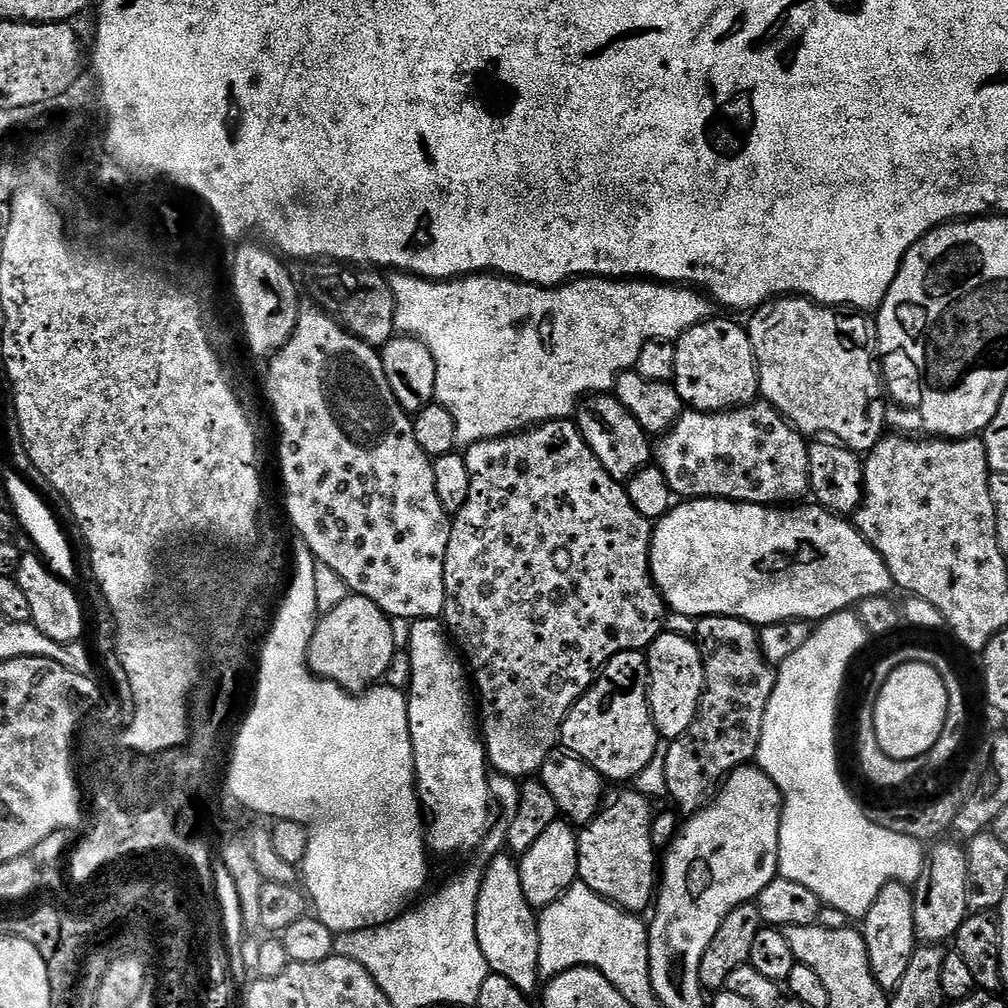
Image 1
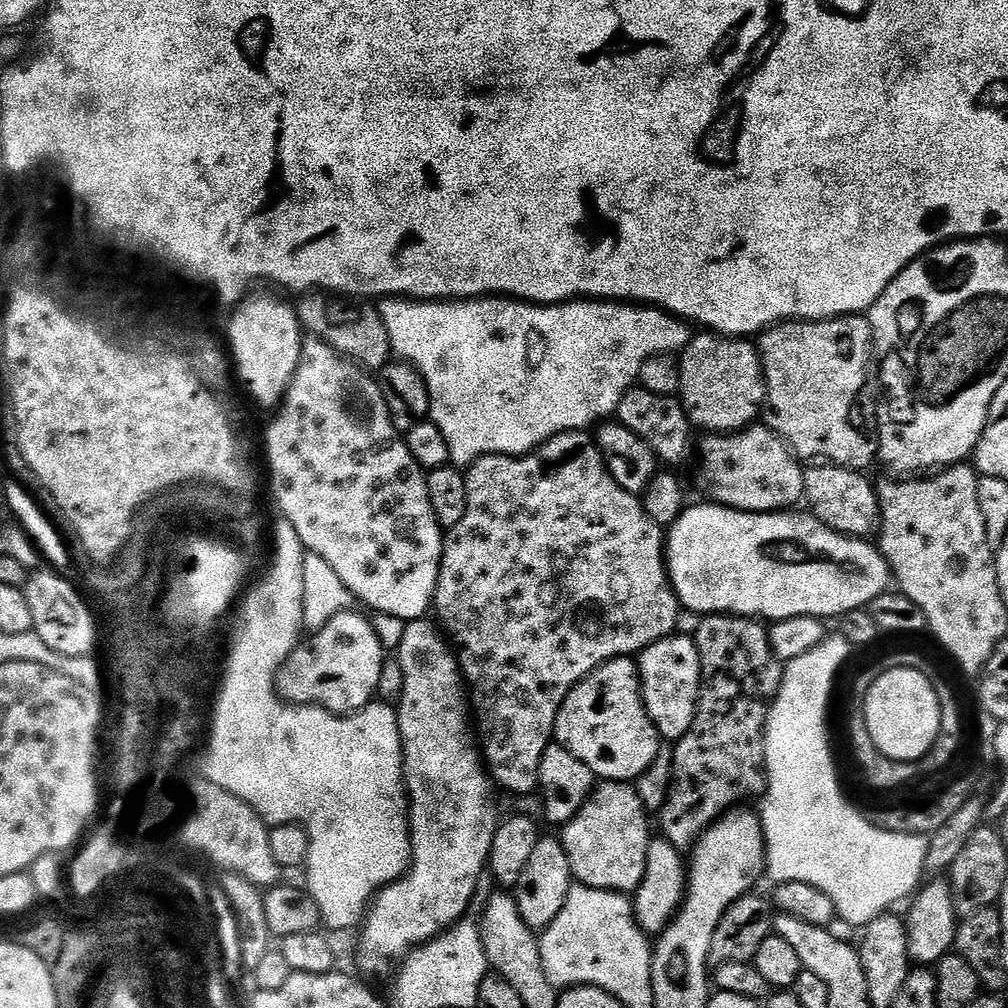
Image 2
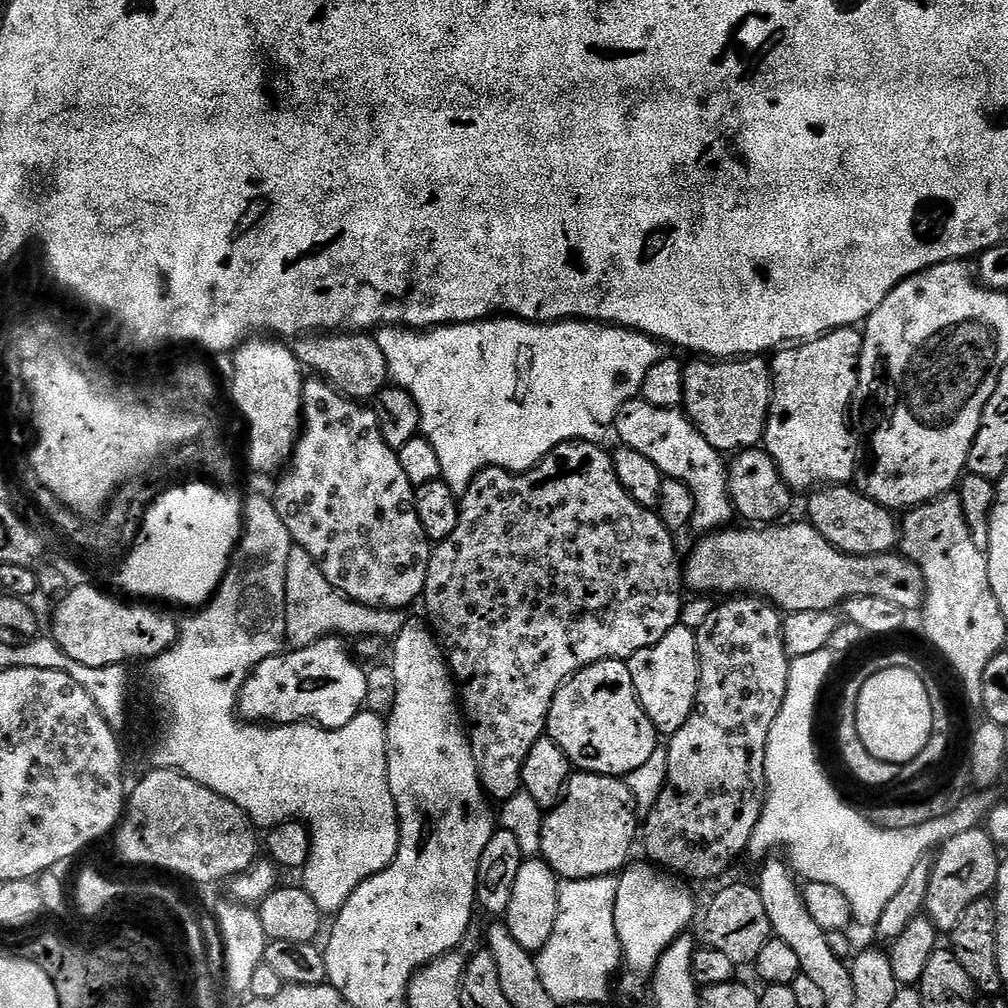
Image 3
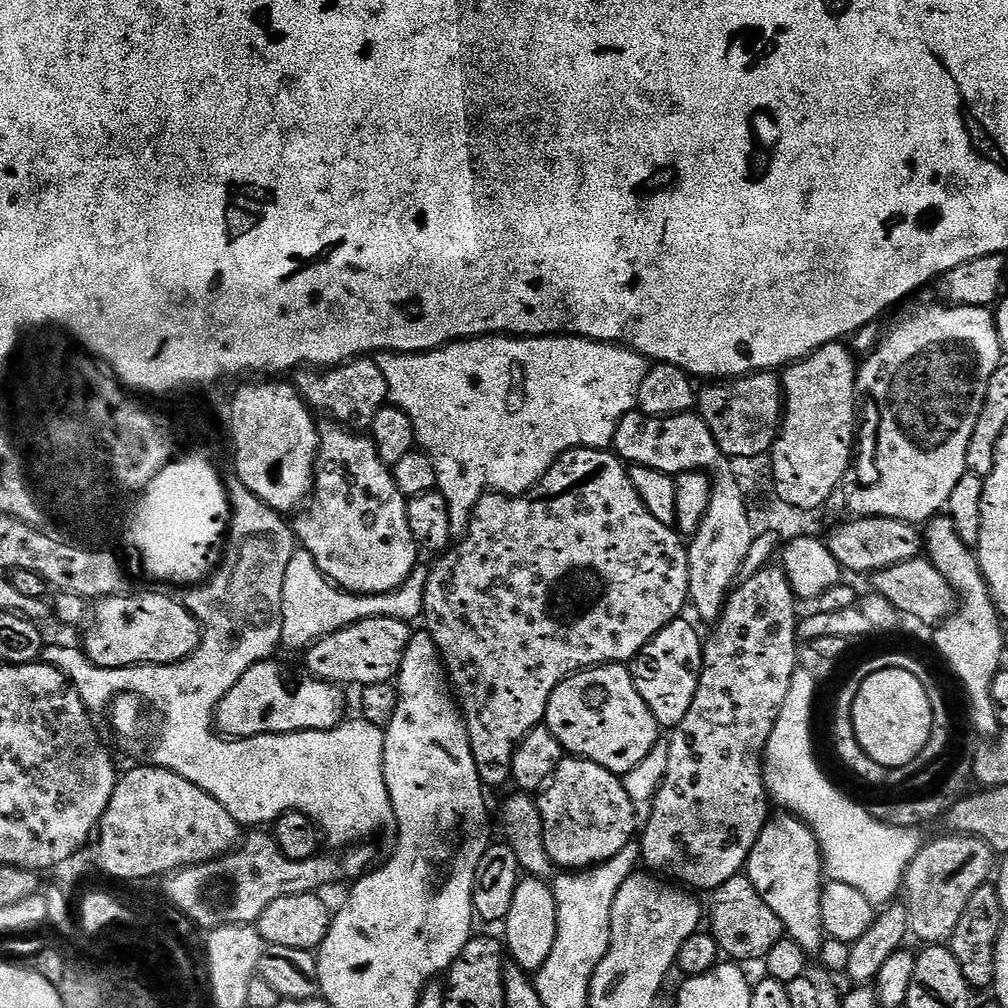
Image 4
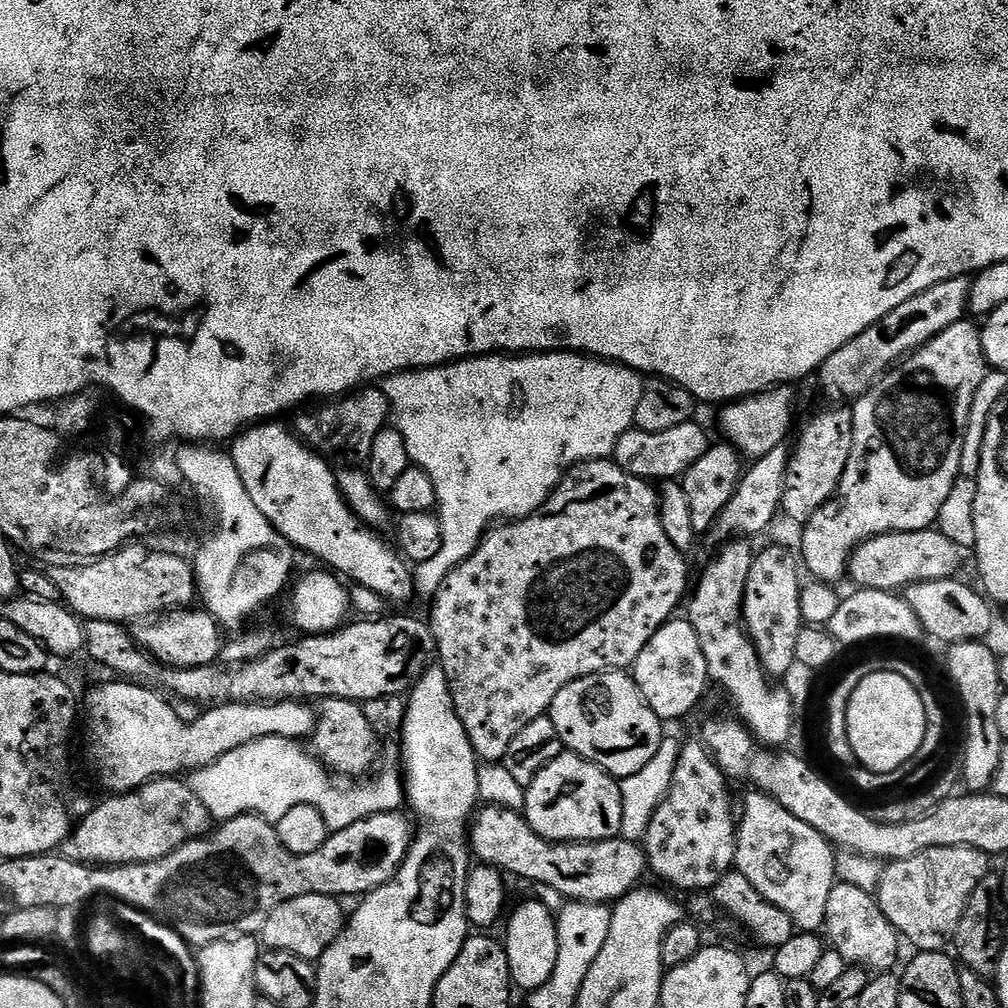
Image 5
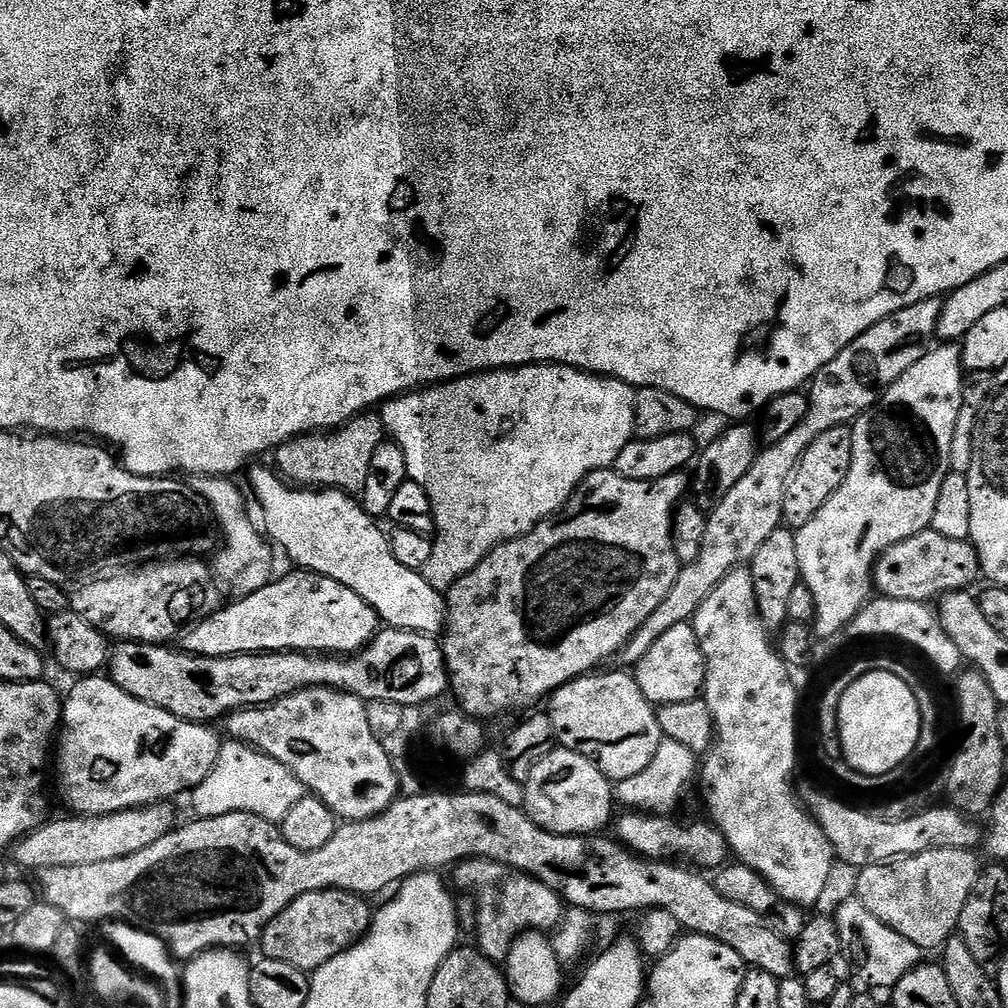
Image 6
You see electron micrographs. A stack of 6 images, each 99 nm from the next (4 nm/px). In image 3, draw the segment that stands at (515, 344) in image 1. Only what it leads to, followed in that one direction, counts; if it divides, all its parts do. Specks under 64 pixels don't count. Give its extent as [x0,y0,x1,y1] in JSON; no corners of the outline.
[375,318,666,494]

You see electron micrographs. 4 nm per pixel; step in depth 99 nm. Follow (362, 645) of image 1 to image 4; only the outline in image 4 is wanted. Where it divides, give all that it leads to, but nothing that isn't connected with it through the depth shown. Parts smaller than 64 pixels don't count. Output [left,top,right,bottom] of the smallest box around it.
[214,659,345,740]

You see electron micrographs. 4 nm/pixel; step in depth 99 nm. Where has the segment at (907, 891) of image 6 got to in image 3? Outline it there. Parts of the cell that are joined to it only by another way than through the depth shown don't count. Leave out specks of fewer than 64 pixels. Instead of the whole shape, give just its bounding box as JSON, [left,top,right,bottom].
[924,827,1002,934]

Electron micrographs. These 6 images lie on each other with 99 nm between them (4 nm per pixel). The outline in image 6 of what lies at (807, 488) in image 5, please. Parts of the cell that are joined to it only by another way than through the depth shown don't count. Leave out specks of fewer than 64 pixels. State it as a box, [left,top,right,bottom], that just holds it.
[782,426,851,530]

